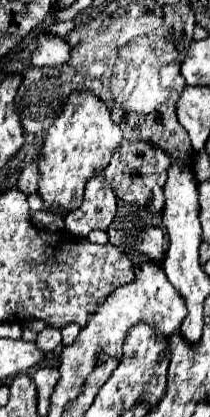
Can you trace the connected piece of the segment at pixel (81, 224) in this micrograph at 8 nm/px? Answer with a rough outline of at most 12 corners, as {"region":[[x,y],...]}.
{"region":[[86,185],[84,203],[64,217],[66,231],[86,239],[106,231],[116,215],[116,197],[102,185]]}

